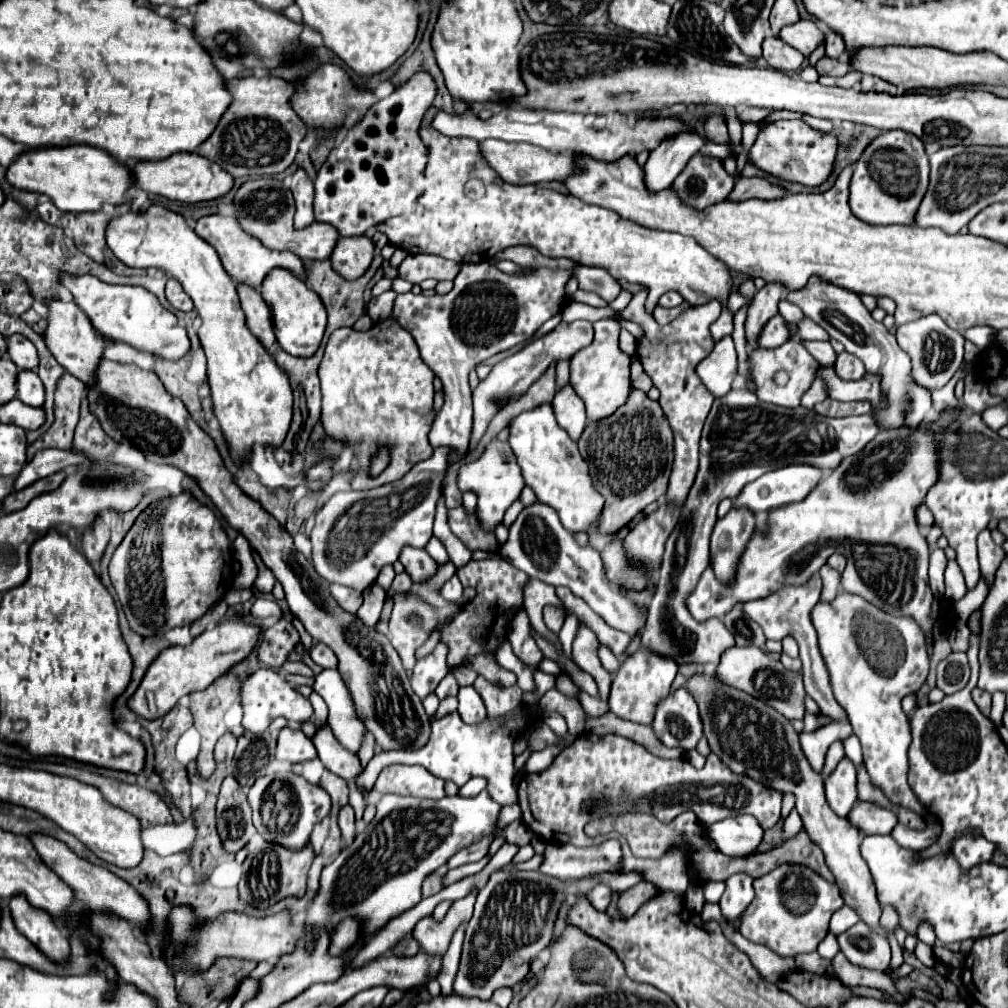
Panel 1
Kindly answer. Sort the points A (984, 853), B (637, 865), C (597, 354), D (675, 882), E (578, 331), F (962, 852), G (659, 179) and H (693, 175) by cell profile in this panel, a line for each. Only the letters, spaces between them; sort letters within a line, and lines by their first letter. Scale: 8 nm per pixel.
A F
B D
C
E
G
H

